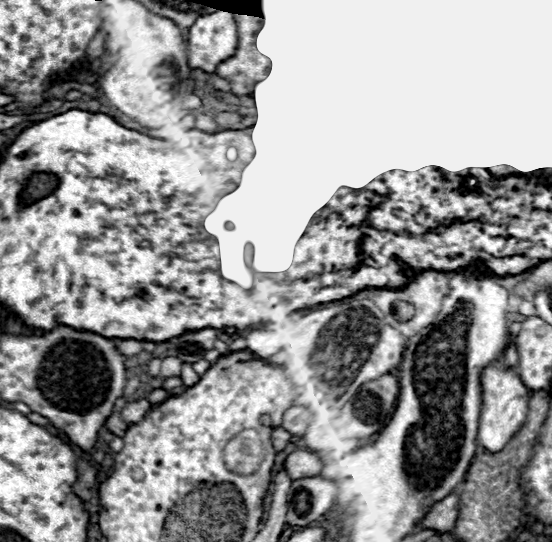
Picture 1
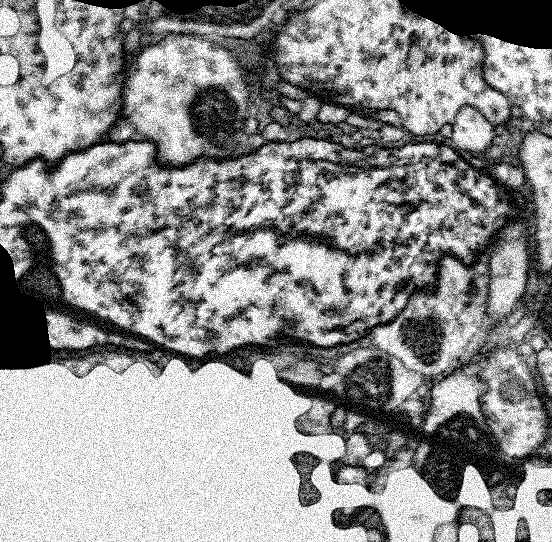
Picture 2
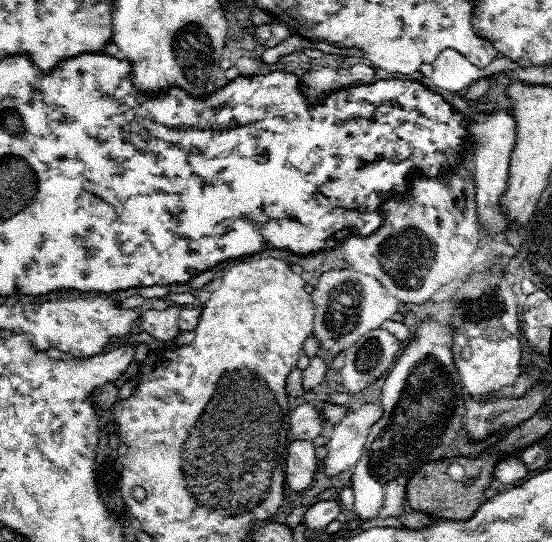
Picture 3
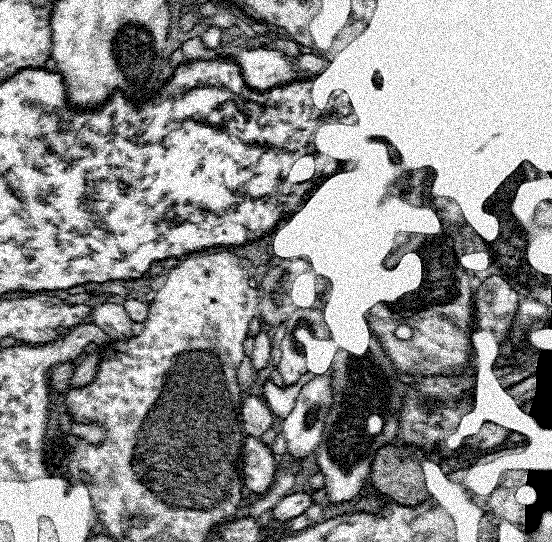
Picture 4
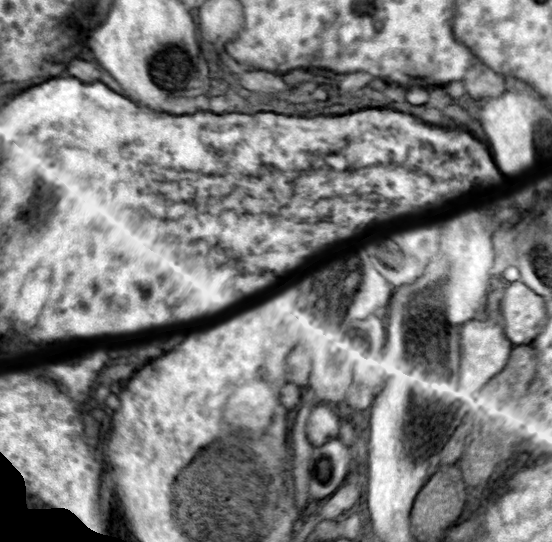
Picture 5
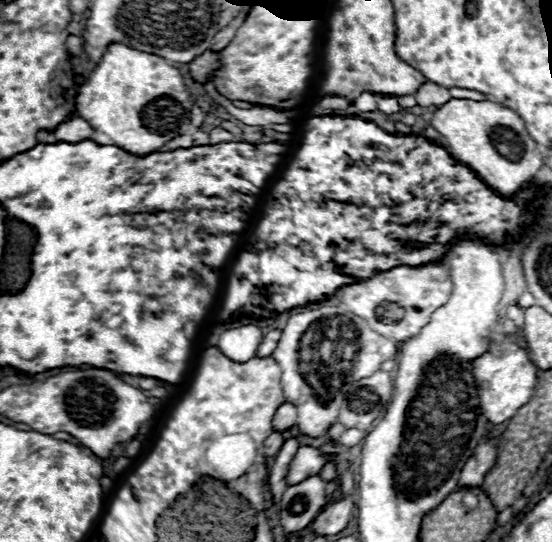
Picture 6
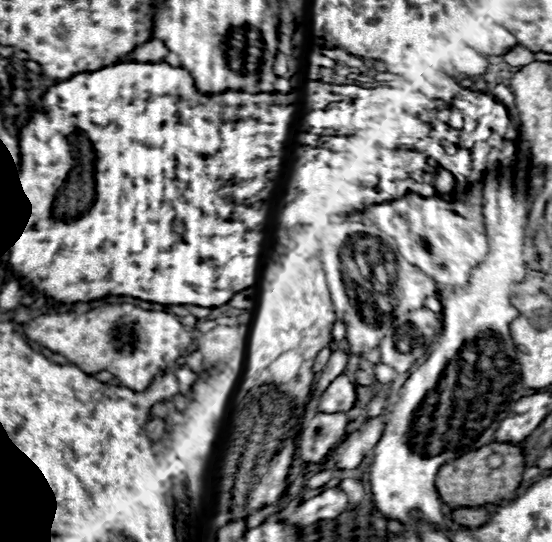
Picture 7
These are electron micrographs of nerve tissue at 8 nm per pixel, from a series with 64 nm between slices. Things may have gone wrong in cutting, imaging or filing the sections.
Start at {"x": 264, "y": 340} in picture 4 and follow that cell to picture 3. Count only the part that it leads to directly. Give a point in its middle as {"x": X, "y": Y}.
{"x": 314, "y": 375}

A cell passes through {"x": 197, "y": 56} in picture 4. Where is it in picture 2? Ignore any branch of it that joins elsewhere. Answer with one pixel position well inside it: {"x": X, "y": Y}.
{"x": 275, "y": 133}

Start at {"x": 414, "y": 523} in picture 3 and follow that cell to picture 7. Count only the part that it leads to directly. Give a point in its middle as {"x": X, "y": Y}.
{"x": 470, "y": 517}

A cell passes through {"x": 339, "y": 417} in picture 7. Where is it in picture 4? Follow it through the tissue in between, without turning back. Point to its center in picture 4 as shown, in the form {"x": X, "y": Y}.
{"x": 259, "y": 469}

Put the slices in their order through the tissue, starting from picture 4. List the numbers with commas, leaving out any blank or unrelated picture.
4, 3, 2, 7, 6, 5, 1

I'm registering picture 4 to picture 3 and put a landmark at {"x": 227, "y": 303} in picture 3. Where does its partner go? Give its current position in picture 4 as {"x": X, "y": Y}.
{"x": 176, "y": 298}

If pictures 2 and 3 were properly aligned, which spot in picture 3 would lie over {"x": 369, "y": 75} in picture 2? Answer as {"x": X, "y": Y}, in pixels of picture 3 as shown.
{"x": 335, "y": 7}

